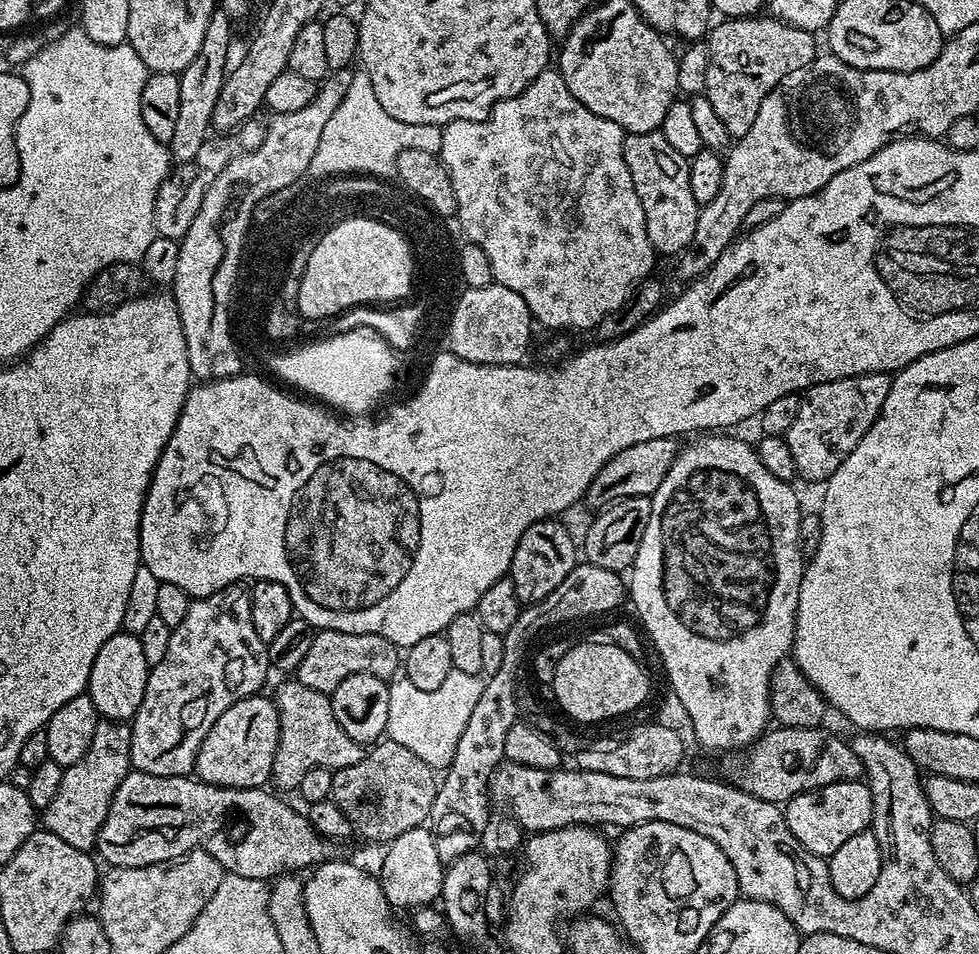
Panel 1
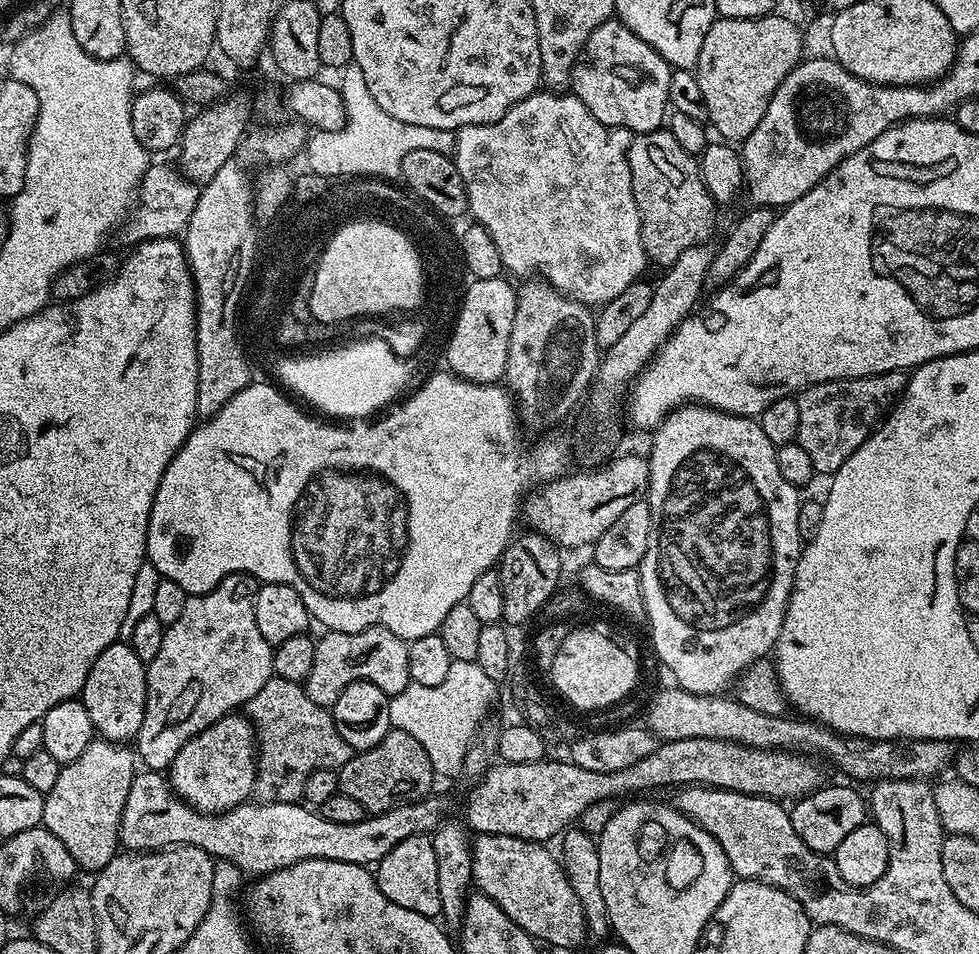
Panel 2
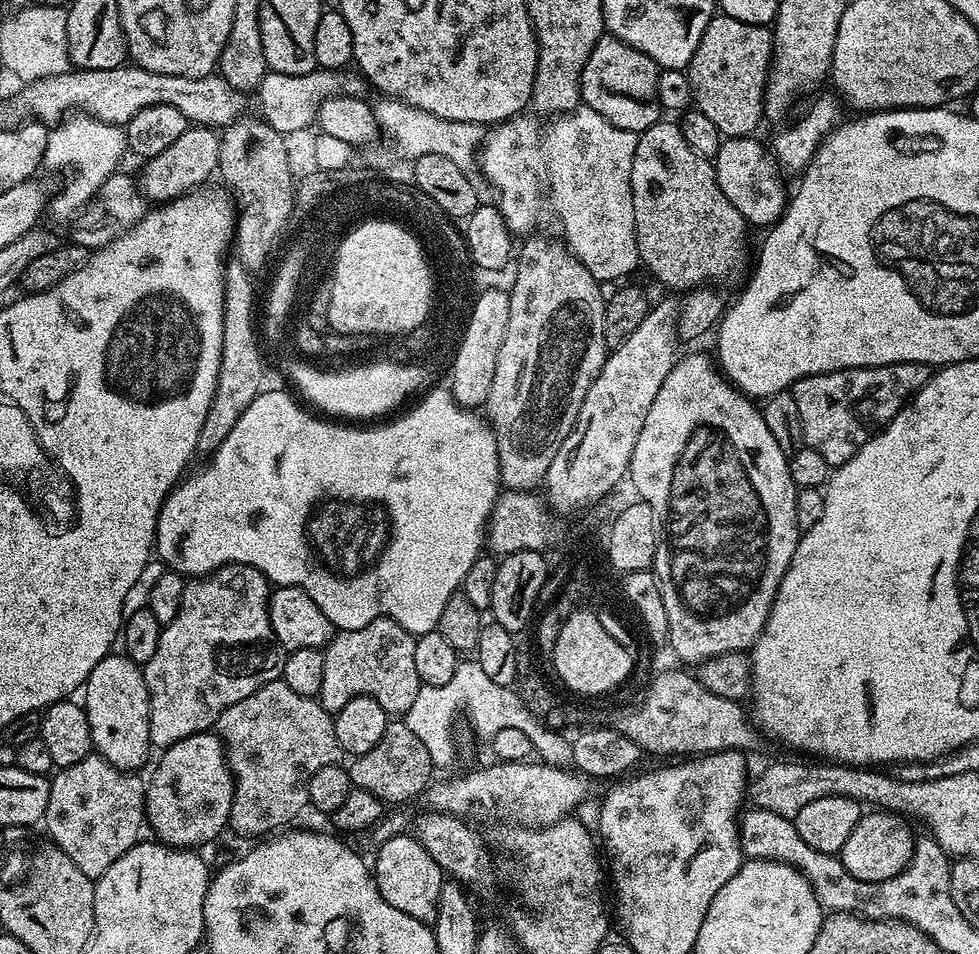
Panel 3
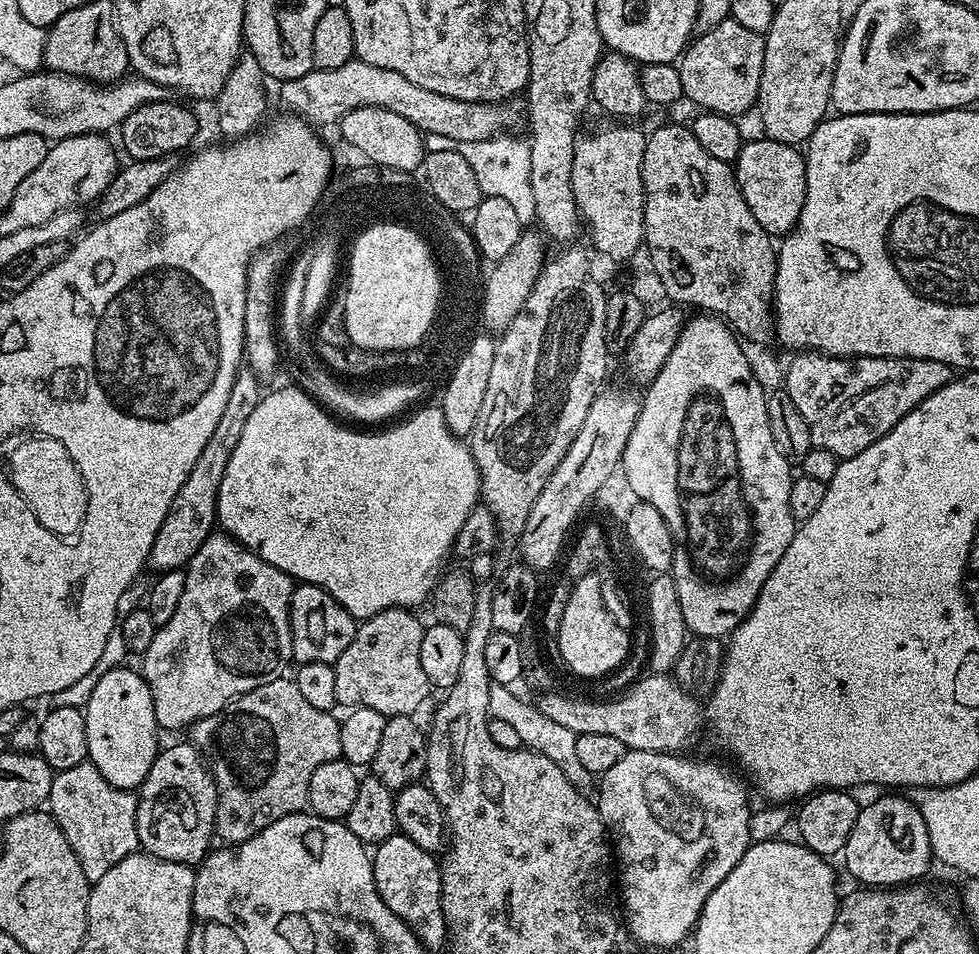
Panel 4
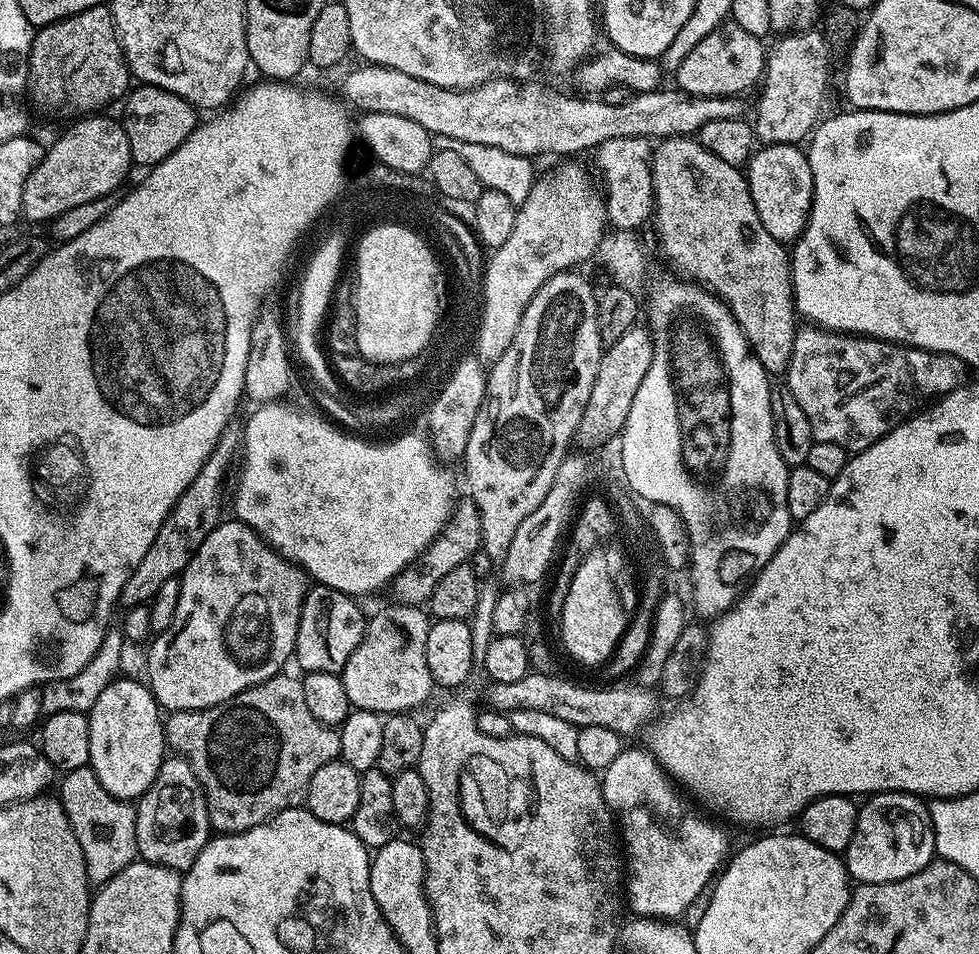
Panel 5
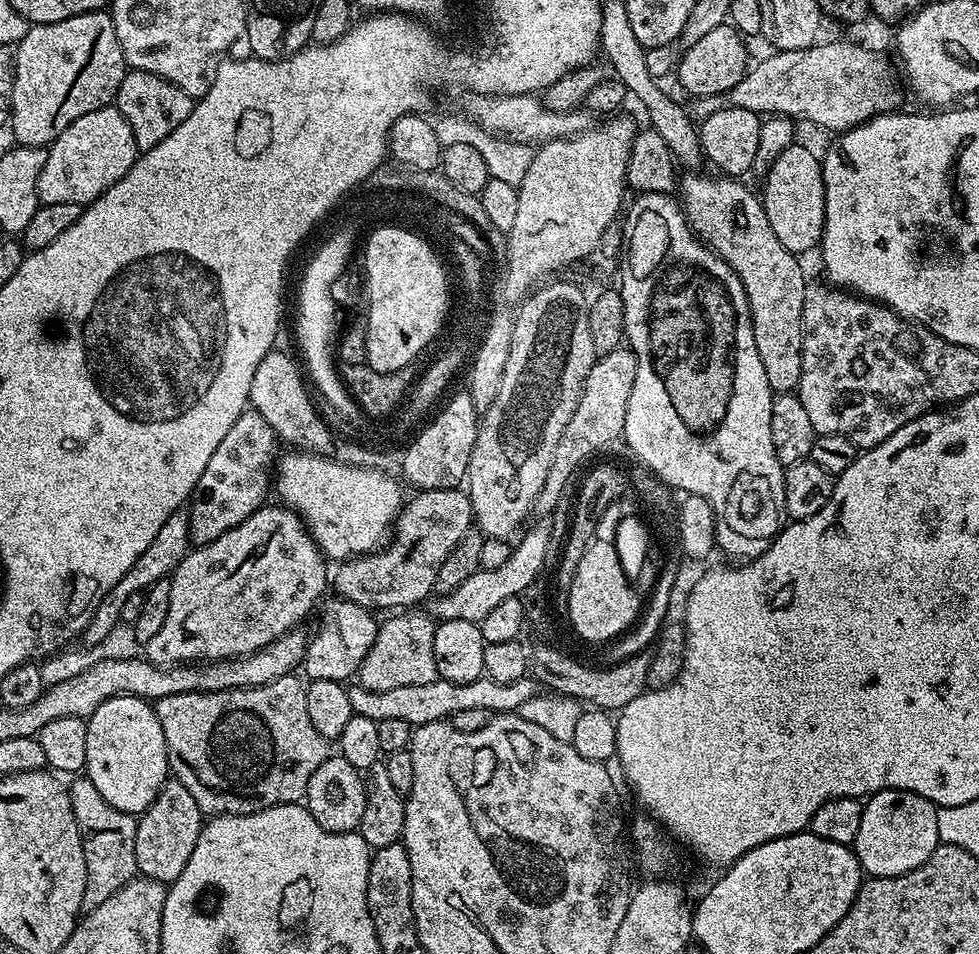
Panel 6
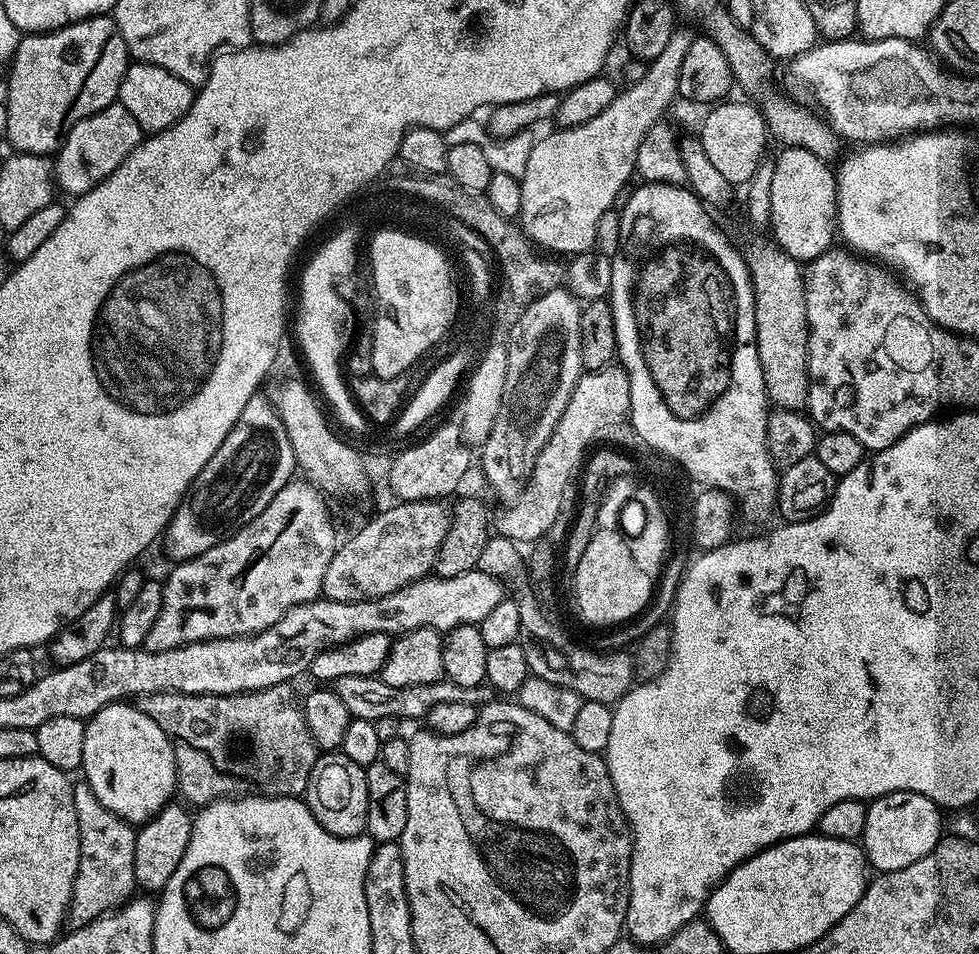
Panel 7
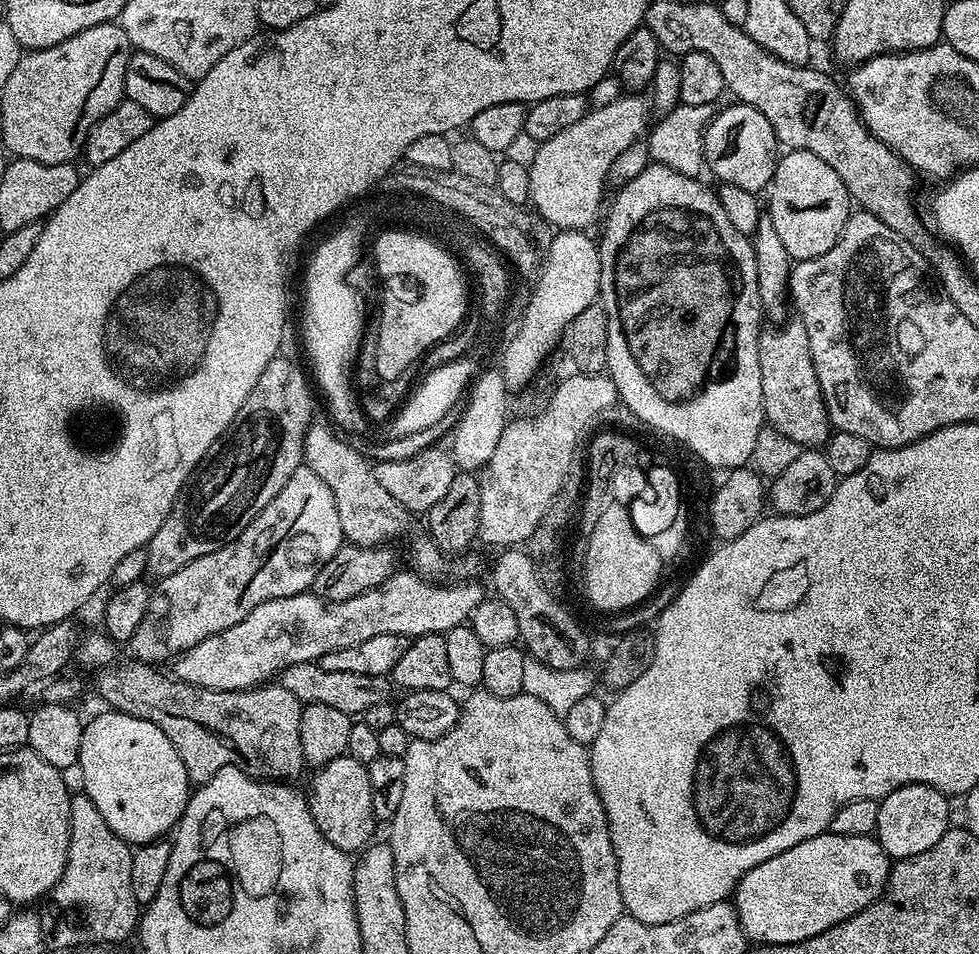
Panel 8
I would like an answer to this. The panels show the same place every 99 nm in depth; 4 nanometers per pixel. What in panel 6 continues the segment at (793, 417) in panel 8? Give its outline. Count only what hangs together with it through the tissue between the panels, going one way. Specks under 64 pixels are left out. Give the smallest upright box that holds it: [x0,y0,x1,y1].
[678,170,806,394]

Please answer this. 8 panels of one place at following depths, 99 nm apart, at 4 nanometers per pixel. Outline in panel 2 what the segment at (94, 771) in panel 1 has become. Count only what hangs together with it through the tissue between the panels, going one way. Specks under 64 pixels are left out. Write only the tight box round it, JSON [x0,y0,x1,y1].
[43,738,138,874]

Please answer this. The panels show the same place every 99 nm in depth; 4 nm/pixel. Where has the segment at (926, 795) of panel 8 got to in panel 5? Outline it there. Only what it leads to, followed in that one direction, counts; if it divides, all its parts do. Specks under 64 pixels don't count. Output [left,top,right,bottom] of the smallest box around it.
[846,792,935,884]

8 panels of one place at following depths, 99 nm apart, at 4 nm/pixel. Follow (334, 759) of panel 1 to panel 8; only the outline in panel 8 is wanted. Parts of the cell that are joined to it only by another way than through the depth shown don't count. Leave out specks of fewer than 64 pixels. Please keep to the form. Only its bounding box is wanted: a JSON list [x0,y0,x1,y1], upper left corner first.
[96,662,306,786]

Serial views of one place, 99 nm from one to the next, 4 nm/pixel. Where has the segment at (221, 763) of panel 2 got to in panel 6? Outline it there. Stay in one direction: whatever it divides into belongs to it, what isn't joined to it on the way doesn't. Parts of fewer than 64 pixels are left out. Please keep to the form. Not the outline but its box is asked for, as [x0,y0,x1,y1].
[136,778,202,886]

